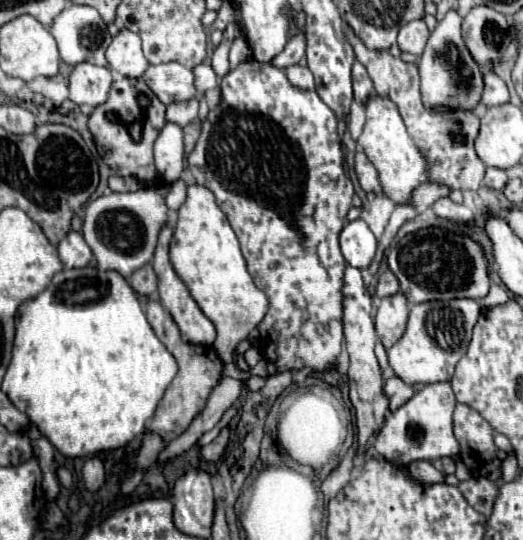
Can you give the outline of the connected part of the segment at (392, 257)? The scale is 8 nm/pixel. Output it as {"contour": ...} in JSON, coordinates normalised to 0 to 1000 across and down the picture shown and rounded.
{"contour":[[[843,419],[809,422],[793,433],[778,433],[740,470],[744,500],[763,515],[767,537],[782,563],[820,556],[866,556],[904,552],[920,556],[939,533],[931,504],[931,474],[916,448],[885,430],[847,426]]]}

